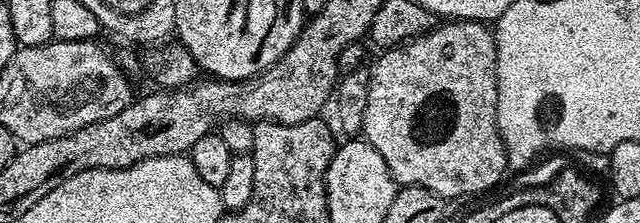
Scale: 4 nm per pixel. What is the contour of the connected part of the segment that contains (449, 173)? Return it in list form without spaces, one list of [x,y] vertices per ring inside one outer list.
[[[448,20],[443,24],[423,34],[421,38],[414,38],[403,46],[393,46],[385,49],[373,66],[370,66],[368,79],[368,95],[366,96],[366,114],[364,116],[363,137],[386,160],[386,168],[400,186],[421,186],[430,192],[439,194],[445,200],[464,198],[467,194],[480,194],[491,186],[500,182],[504,169],[509,169],[504,145],[500,140],[500,133],[496,124],[496,104],[498,102],[498,88],[496,87],[496,35],[485,23],[469,22],[467,20]]]

